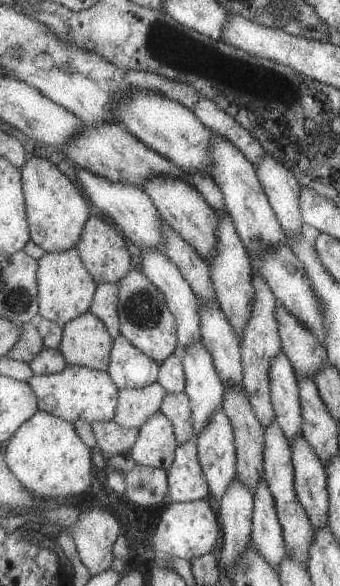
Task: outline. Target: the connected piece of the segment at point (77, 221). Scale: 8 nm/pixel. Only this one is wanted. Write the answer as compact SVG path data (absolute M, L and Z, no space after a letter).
M28 156L26 164L22 166L22 174L31 228L31 238L34 242L37 242L38 246L42 246L47 253L66 252L66 250L77 246L78 242L82 240L85 226L95 210L83 189L78 188L75 178L71 178L67 174L66 169L61 165L55 166L50 160L36 156Z

